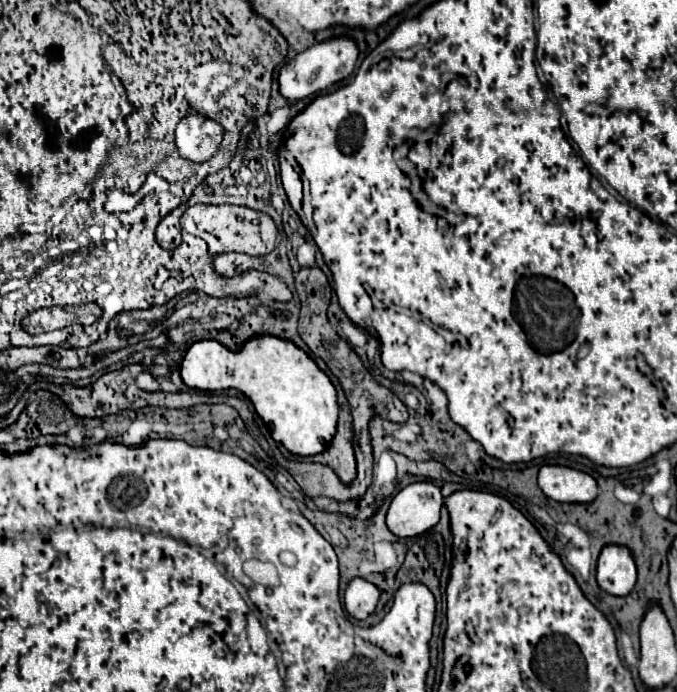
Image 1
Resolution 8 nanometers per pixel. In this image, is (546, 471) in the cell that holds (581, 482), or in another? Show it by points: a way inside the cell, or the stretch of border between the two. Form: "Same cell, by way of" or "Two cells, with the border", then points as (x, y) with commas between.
Same cell, by way of (577, 478)

